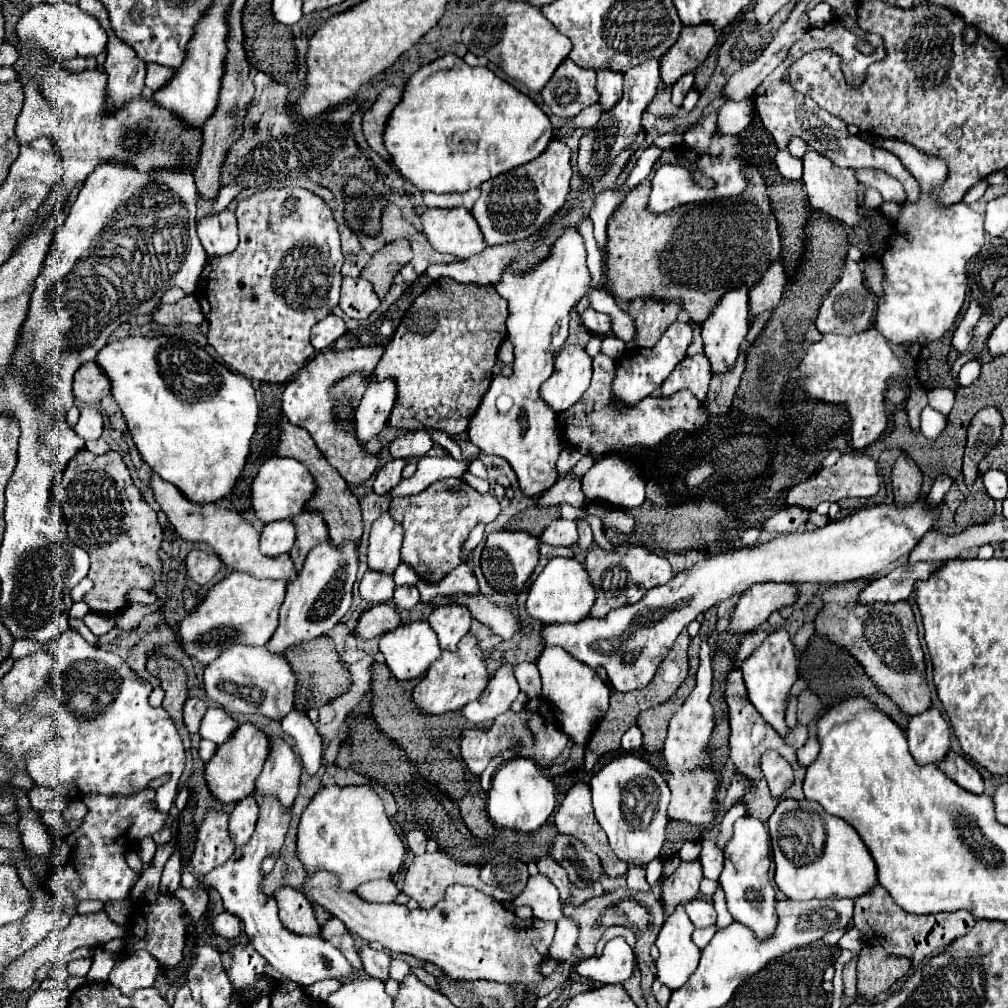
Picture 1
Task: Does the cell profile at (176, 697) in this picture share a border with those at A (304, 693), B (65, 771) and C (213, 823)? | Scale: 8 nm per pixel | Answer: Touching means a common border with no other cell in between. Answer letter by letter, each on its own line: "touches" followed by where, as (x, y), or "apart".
A: apart
B: touches (175, 726)
C: apart

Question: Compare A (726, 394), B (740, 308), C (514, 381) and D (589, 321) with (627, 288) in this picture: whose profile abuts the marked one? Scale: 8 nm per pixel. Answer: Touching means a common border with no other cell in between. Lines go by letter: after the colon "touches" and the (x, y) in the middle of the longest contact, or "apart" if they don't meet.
A: apart
B: touches (722, 297)
C: touches (608, 291)
D: apart

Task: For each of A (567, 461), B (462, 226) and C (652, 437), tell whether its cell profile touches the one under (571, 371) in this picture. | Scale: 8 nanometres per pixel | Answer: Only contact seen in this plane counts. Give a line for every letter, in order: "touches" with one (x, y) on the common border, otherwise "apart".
A: apart
B: apart
C: touches (585, 391)

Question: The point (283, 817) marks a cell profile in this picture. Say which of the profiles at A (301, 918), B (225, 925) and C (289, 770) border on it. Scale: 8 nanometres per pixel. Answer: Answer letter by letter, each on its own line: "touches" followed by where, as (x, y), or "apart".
A: touches (284, 925)
B: touches (236, 916)
C: touches (275, 796)

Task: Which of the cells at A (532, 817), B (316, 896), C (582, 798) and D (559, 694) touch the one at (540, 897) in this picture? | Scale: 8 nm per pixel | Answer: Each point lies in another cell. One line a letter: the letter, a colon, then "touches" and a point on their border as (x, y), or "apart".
A: apart
B: touches (544, 920)
C: apart
D: apart

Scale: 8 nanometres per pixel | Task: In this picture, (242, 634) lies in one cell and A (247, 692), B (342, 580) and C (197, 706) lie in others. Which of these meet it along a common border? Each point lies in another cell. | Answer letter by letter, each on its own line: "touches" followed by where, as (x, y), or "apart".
A: touches (233, 645)
B: touches (277, 613)
C: apart

